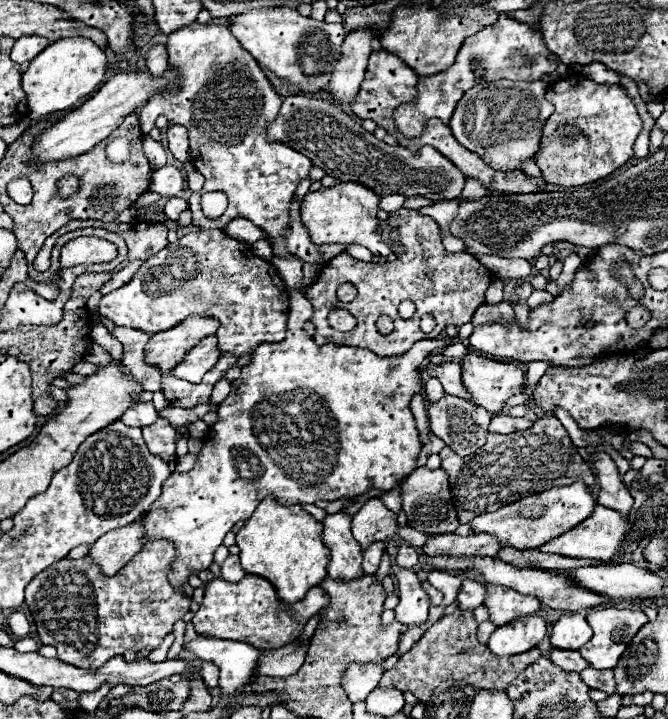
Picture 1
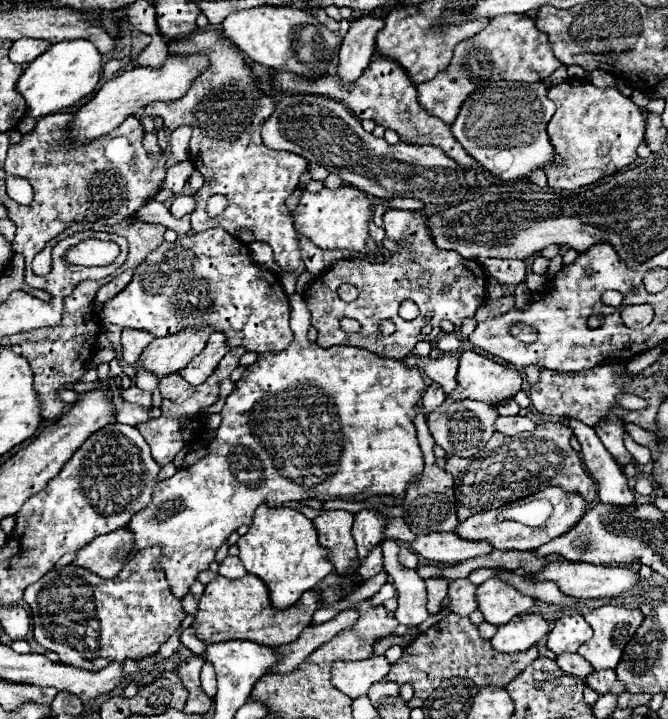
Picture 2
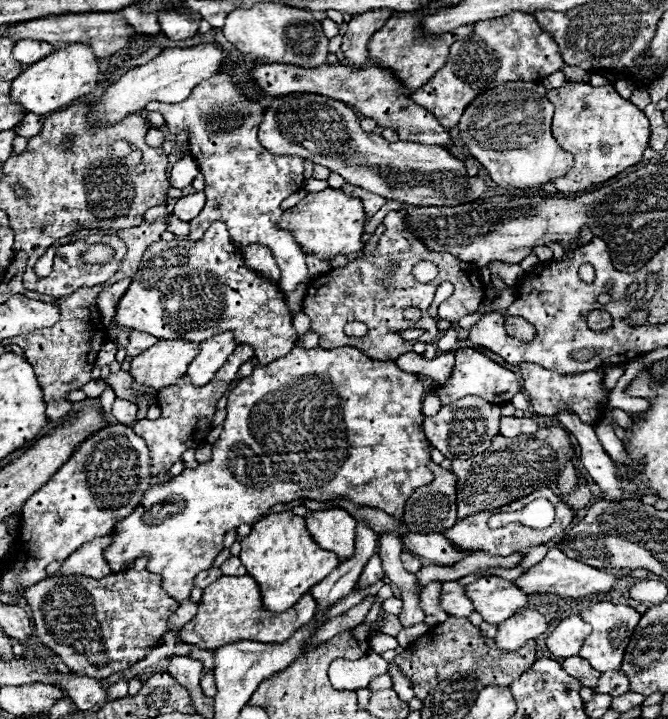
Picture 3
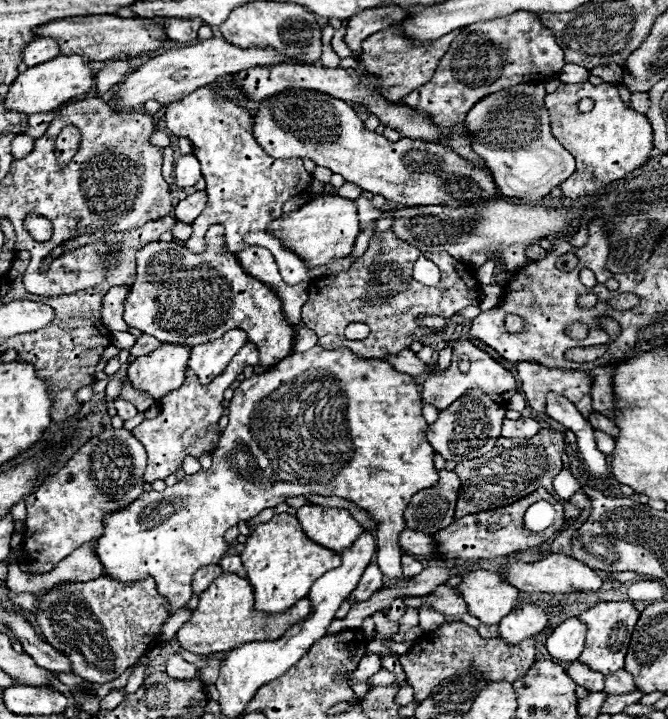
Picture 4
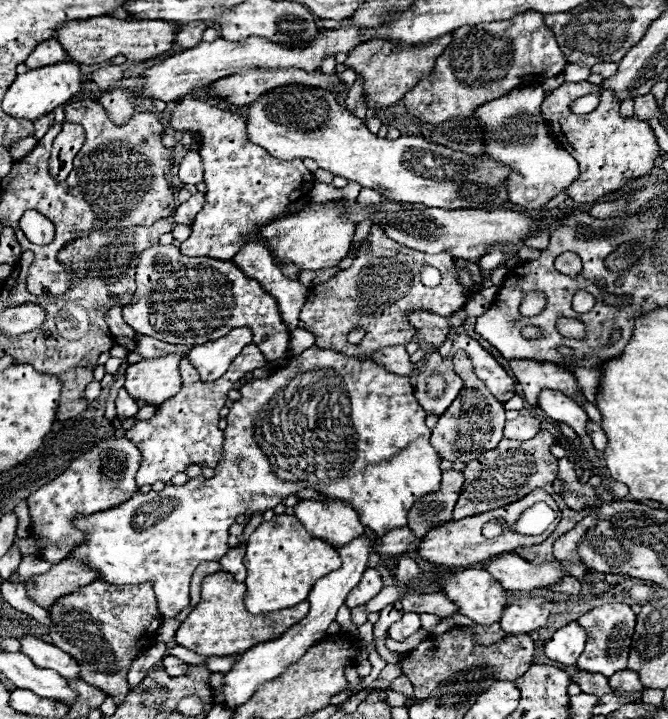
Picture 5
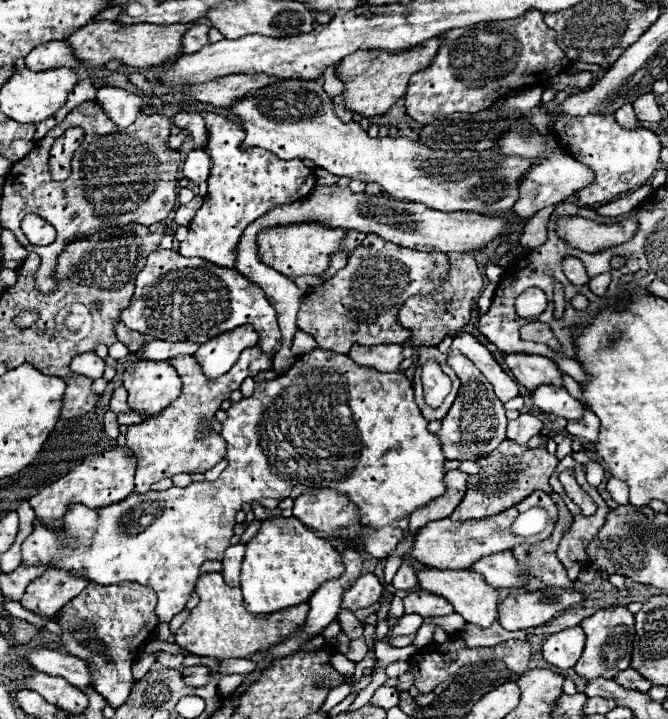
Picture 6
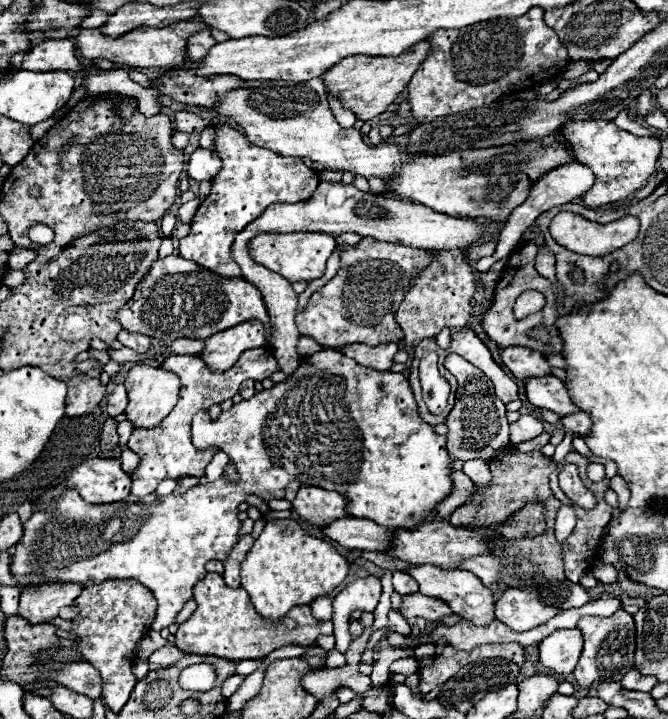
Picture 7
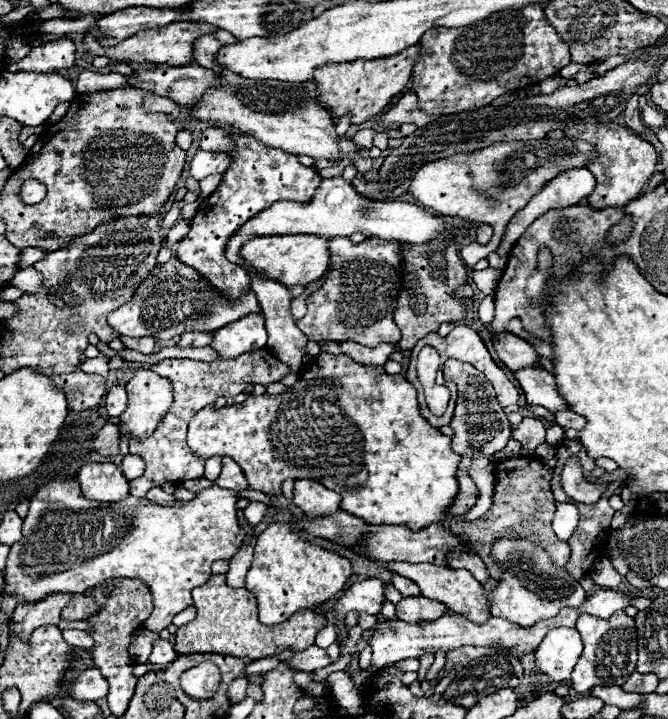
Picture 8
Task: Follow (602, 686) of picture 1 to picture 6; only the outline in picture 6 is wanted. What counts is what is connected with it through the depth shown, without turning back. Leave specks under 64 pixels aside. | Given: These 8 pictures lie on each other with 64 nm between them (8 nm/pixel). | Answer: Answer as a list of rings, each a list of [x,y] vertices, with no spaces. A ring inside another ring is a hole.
[[[632,668],[630,670],[624,670],[622,674],[618,674],[618,678],[614,678],[614,682],[620,684],[620,686],[624,686],[626,690],[638,690],[638,692],[648,692],[652,688],[652,684],[646,678],[642,678]]]

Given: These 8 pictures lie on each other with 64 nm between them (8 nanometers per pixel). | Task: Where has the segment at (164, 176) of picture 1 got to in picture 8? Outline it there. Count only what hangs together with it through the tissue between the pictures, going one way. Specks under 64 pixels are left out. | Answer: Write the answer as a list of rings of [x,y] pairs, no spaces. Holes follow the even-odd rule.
[[[200,150],[190,162],[190,176],[202,180],[212,174],[222,174],[228,168],[228,156],[224,152],[206,152]]]

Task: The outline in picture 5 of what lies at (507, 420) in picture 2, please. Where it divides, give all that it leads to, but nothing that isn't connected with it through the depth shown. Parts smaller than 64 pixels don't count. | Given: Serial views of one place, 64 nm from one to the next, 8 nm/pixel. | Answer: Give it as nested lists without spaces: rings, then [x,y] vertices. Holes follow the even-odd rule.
[[[518,416],[516,420],[508,420],[504,426],[504,438],[510,440],[530,440],[538,434],[540,430],[540,420],[532,416]]]

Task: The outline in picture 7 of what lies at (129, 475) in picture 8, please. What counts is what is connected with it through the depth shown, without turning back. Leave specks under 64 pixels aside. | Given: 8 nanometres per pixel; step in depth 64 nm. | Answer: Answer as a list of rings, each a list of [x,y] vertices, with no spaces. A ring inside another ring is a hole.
[[[122,448],[121,449],[121,464],[122,468],[125,472],[130,474],[134,474],[138,466],[140,465],[140,458],[137,454],[132,452],[129,448]]]

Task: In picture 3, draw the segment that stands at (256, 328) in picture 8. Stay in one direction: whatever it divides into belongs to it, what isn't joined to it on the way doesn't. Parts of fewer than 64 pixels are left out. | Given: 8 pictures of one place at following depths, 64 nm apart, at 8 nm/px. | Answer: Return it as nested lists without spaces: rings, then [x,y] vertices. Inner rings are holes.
[[[226,332],[226,334],[216,334],[208,340],[202,342],[200,354],[190,362],[186,376],[192,380],[192,384],[196,386],[204,386],[208,384],[214,374],[218,372],[218,368],[226,362],[226,358],[234,352],[238,344],[234,342],[234,334]]]

